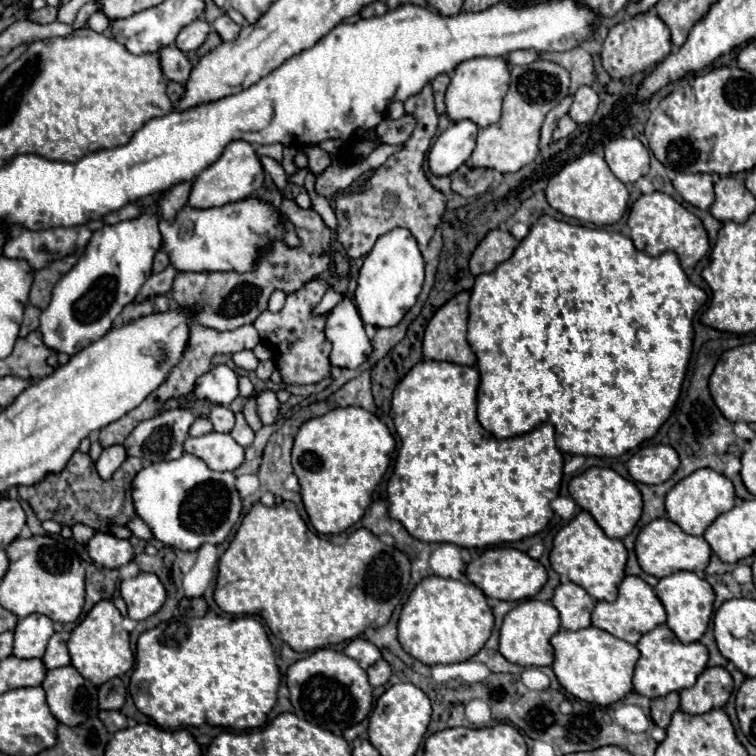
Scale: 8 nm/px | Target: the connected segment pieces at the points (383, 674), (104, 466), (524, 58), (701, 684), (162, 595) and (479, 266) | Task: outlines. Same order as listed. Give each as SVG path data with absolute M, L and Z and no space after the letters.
M380 659L380 661L376 661L376 665L372 665L368 671L368 681L370 681L370 685L372 687L378 687L378 685L384 685L386 681L388 681L388 677L390 677L390 665L384 661L384 659Z
M110 445L102 451L102 455L96 461L96 469L98 475L102 479L110 479L112 473L122 465L122 461L126 459L126 449L122 445Z
M512 51L504 57L510 65L526 65L526 63L532 63L538 59L536 51Z
M706 667L696 679L696 685L680 691L680 711L702 715L710 709L724 707L730 699L734 681L724 667Z
M138 573L132 579L124 579L120 595L126 601L128 617L134 621L154 615L166 599L166 591L154 573Z
M494 229L490 231L474 249L472 257L470 257L470 271L472 275L482 275L482 273L490 273L494 271L502 261L506 261L514 249L516 249L518 241L502 229Z

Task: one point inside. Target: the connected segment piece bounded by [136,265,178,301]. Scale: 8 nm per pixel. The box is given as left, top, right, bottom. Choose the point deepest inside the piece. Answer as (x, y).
(162, 283)

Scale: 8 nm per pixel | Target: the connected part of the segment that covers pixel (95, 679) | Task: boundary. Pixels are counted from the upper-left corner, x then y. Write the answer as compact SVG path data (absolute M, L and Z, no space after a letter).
M102 599L86 613L86 617L70 633L68 651L72 657L72 665L84 679L90 679L94 685L102 685L112 677L120 677L134 665L134 655L130 651L130 637L120 627L120 623L122 615L116 609L116 605L108 599Z

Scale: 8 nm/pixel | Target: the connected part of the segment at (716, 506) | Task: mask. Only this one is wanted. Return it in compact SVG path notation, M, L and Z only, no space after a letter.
M698 469L676 483L666 495L666 513L670 521L674 521L688 535L702 535L706 527L724 511L734 507L734 487L732 483L714 469Z

